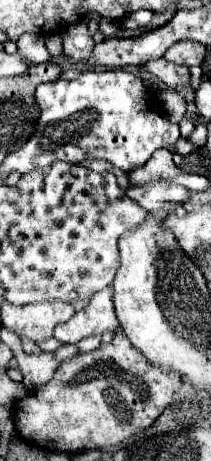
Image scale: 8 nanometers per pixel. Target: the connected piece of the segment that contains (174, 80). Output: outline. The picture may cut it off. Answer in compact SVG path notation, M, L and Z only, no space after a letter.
M159 57L155 61L149 61L145 65L141 65L143 69L147 69L149 73L157 75L159 79L163 79L163 83L171 89L177 89L181 85L189 83L189 69L185 65L175 65L169 63L165 57Z

